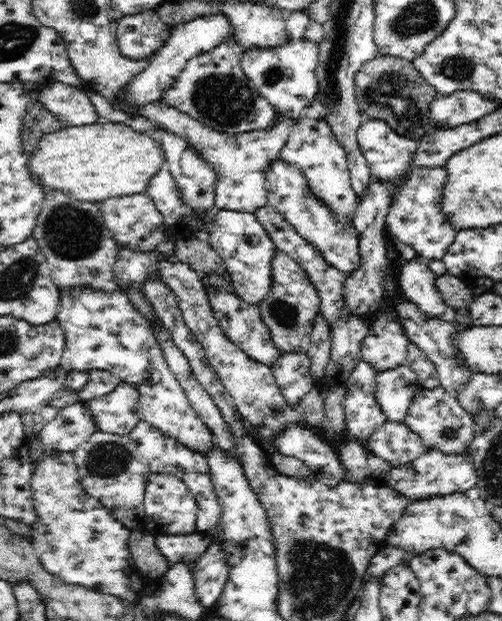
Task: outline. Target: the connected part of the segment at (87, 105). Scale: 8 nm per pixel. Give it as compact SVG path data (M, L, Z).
M49 83L34 94L35 99L44 104L44 108L53 113L63 124L67 125L84 125L101 122L103 120L97 115L95 107L85 93L84 87L74 87L63 83Z

